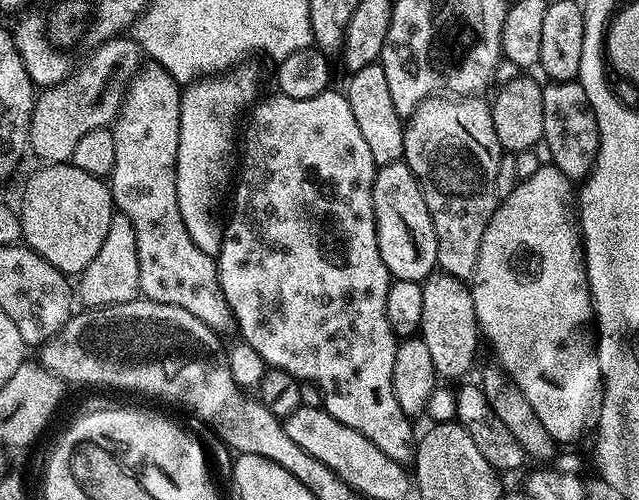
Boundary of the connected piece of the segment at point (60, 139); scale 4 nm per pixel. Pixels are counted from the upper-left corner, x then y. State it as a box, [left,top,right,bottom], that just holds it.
[28,38,142,164]

